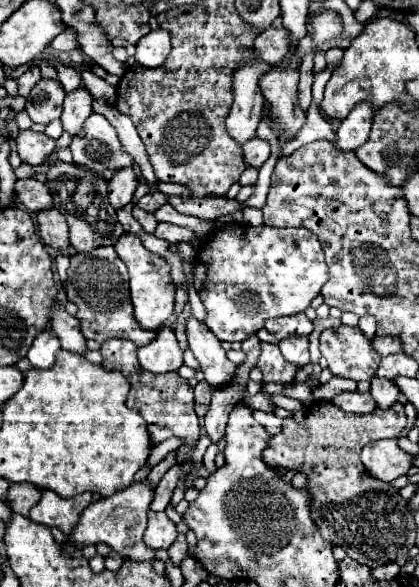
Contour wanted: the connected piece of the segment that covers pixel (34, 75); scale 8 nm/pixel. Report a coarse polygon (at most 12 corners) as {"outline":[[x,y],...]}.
{"outline":[[30,66],[18,78],[18,94],[28,98],[40,82],[40,68]]}

